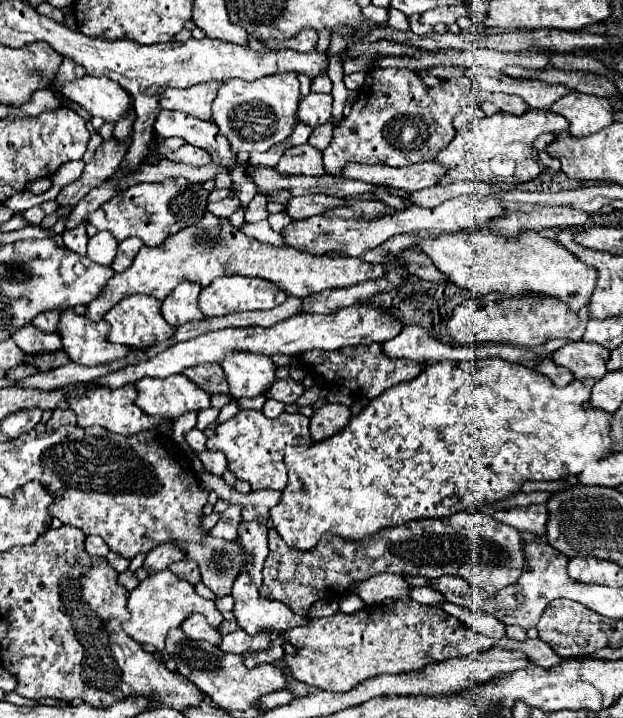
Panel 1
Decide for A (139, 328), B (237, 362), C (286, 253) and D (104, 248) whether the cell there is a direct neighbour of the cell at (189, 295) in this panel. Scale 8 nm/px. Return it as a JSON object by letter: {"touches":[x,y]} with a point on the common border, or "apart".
{"A":{"touches":[164,318]},"B":"apart","C":{"touches":[179,284]},"D":"apart"}

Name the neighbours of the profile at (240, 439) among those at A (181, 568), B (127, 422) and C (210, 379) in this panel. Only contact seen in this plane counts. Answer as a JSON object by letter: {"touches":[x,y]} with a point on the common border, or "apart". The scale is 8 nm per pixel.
{"A":"apart","B":"apart","C":"apart"}

